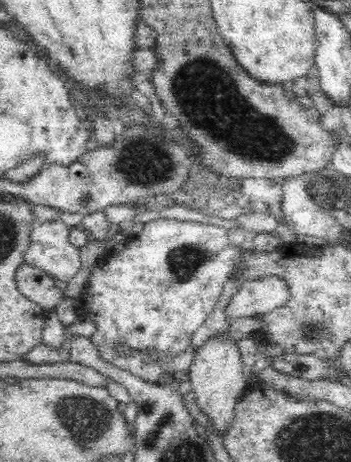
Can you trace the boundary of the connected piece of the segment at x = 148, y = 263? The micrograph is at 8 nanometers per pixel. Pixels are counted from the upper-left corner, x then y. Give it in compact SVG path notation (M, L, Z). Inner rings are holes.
M166 218L154 219L147 222L137 237L131 237L127 240L126 246L122 249L122 252L116 252L116 254L105 253L100 257L97 266L94 266L89 274L87 295L90 296L90 300L88 300L88 303L83 304L83 312L81 314L83 317L88 318L88 320L92 320L96 326L95 333L89 339L92 341L92 344L96 346L104 360L107 360L118 368L127 370L148 382L156 383L162 381L162 374L164 374L168 362L170 362L174 356L182 354L182 352L190 346L190 337L196 330L198 330L198 328L200 328L200 326L202 326L202 324L204 324L204 320L206 320L210 312L214 310L214 305L217 304L223 293L223 288L225 282L230 277L230 272L235 268L235 263L238 263L241 258L241 252L242 248L240 246L236 247L230 243L230 240L228 239L228 230L220 226L212 225L210 223L205 224ZM122 345L128 345L128 347L130 347L130 354L128 354L128 356L123 355L123 350L121 350ZM152 348L157 351L157 359L148 363L148 361L142 359L142 356L146 354L146 350L152 350Z

